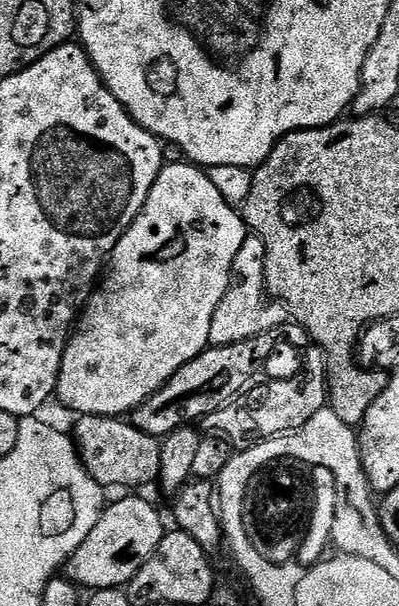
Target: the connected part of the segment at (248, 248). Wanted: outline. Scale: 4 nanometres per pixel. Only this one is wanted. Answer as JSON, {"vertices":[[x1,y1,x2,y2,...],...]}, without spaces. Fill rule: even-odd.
{"vertices":[[249,236,245,244,241,244,241,252,233,260,231,283,217,304,217,312,213,312,213,324,209,324,209,343,211,346,228,346,249,340,253,336,261,336,261,332,269,332,282,322,288,321,286,306,272,300,265,284,265,256,267,249,262,238]]}

